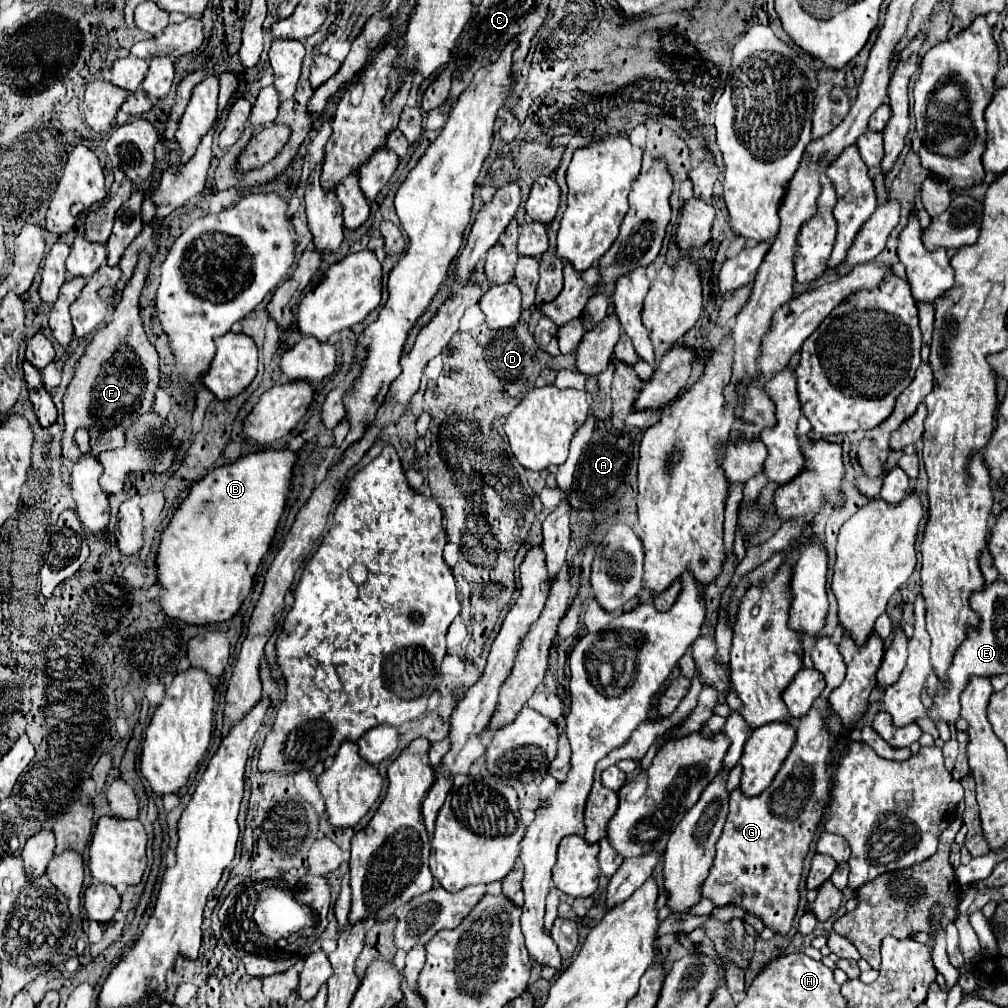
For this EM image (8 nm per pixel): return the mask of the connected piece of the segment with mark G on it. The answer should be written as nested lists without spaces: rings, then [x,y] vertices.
[[[828,637],[816,641],[816,645],[812,649],[812,661],[814,661],[814,669],[818,669],[824,675],[826,689],[814,701],[810,713],[798,721],[794,749],[790,751],[788,759],[782,763],[774,781],[758,797],[746,797],[740,787],[736,787],[730,793],[730,813],[728,813],[724,831],[722,831],[718,845],[716,845],[714,865],[710,867],[710,873],[700,889],[702,897],[710,899],[716,907],[726,907],[726,905],[742,907],[746,913],[760,917],[764,921],[764,925],[770,927],[774,933],[782,933],[782,935],[790,933],[790,929],[792,929],[792,923],[794,923],[794,917],[798,911],[798,903],[800,903],[798,887],[802,881],[804,859],[816,839],[818,825],[820,825],[824,811],[830,803],[832,735],[826,725],[826,719],[832,715],[832,709],[830,709],[828,697],[842,683],[844,673],[846,673],[846,665],[842,661],[842,655],[840,655],[838,647],[832,643],[832,639],[828,639]]]

